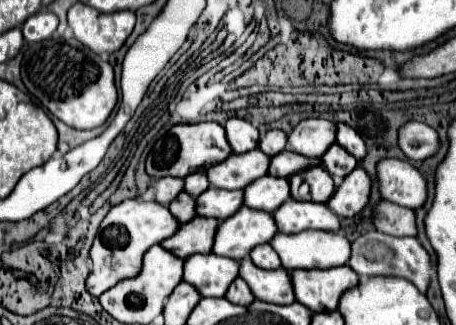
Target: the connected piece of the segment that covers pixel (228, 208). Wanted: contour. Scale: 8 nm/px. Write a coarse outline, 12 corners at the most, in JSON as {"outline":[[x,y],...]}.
{"outline":[[208,188],[196,212],[226,220],[244,204],[244,190]]}

